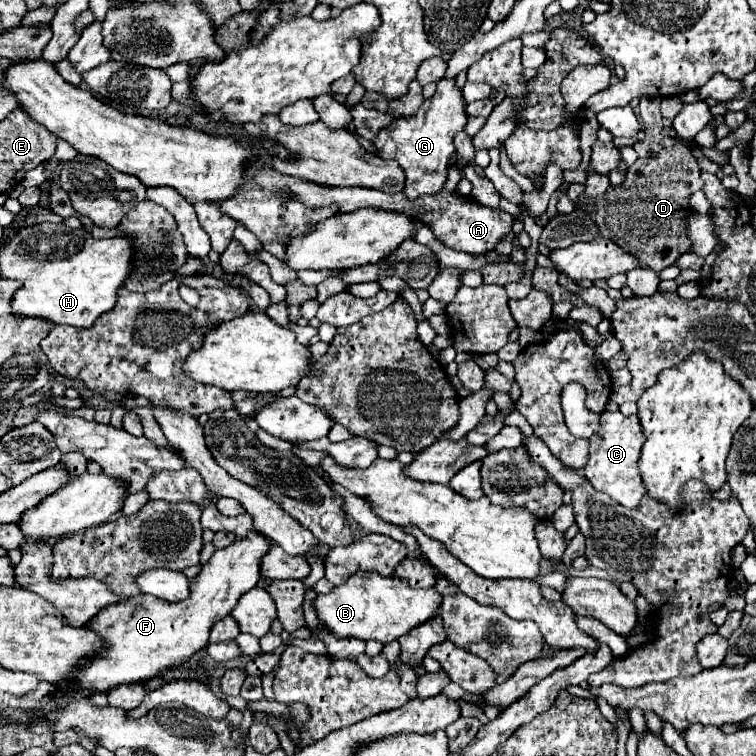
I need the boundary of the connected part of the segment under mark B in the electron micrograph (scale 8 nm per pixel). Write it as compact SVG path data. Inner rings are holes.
M356 573L344 585L334 587L332 593L318 595L314 601L320 625L328 627L336 637L358 637L390 643L406 635L412 627L418 627L432 617L442 603L442 595L436 587L414 589L400 577L382 577L378 573Z

